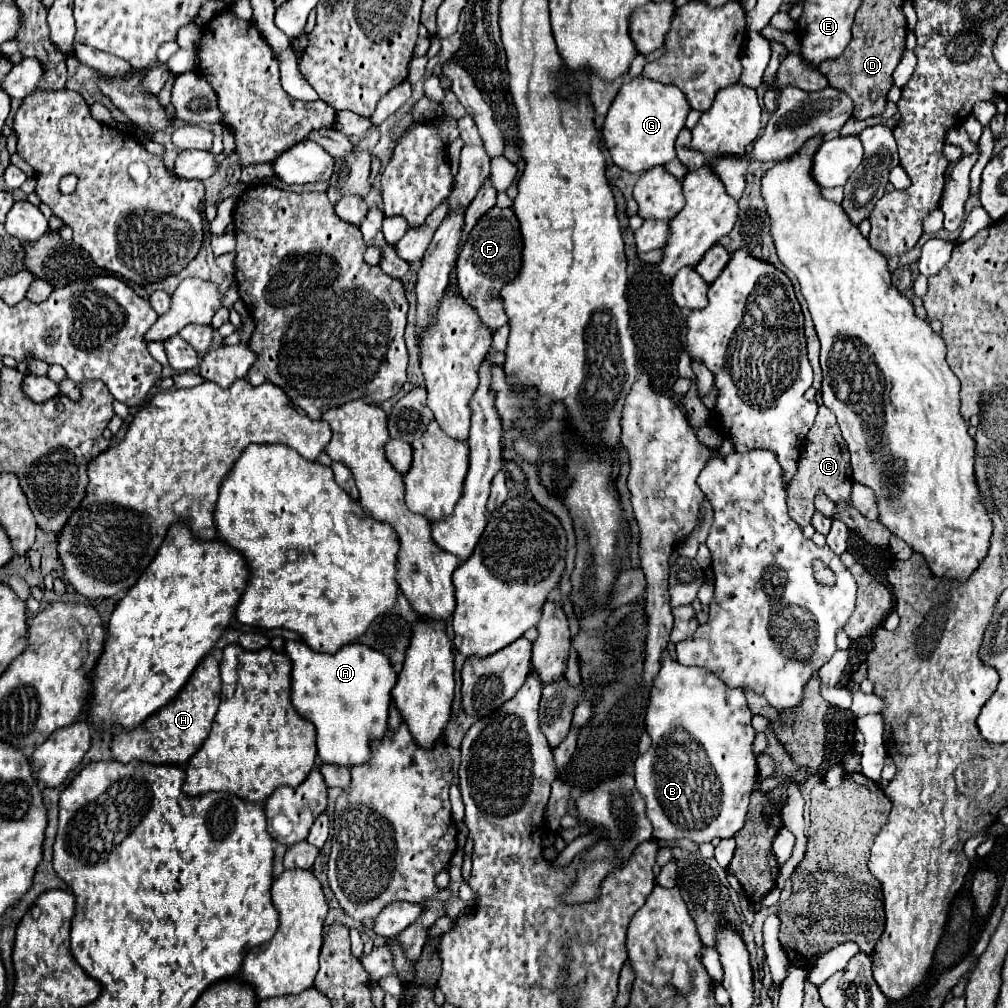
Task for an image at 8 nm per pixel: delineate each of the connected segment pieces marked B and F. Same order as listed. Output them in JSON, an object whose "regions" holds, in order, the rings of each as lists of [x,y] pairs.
{"regions":[[[[669,652],[663,656],[665,658],[661,660],[661,670],[655,676],[651,702],[645,716],[645,726],[653,744],[635,762],[637,790],[645,800],[647,818],[653,824],[653,838],[667,842],[687,838],[695,844],[705,844],[715,838],[731,838],[743,828],[749,798],[759,776],[757,758],[753,754],[753,714],[747,706],[743,690],[725,686],[705,668],[681,666],[679,662],[671,660]]],[[[493,206],[479,218],[479,222],[475,224],[473,232],[469,232],[459,252],[457,282],[461,294],[469,300],[471,306],[477,308],[481,320],[491,330],[509,324],[509,316],[505,316],[499,292],[505,284],[517,278],[517,272],[521,270],[521,252],[523,252],[523,240],[519,220],[511,208],[499,208],[499,206]]]]}

